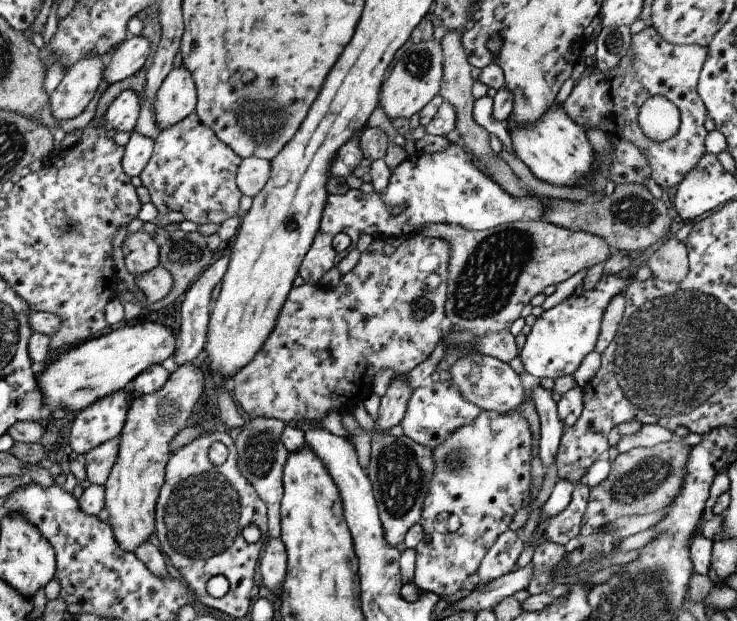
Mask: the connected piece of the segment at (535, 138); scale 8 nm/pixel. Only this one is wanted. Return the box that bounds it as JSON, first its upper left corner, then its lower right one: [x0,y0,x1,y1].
[508,103,595,187]

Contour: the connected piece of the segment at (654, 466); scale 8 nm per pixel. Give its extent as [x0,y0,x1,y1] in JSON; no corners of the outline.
[580,436,691,538]

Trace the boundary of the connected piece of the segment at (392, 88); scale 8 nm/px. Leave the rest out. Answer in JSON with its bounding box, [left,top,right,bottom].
[381,39,443,120]

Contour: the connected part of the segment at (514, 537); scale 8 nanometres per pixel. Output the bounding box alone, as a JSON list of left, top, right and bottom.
[476,529,526,582]

